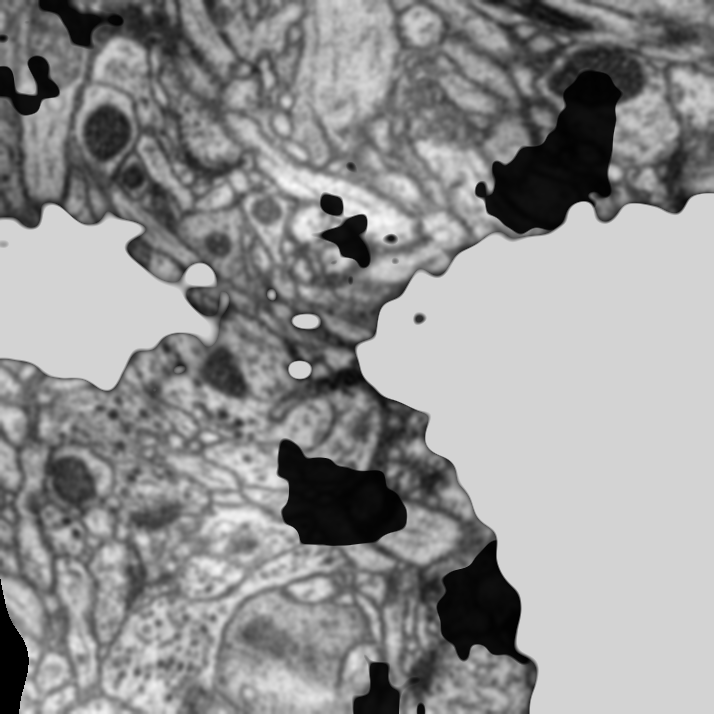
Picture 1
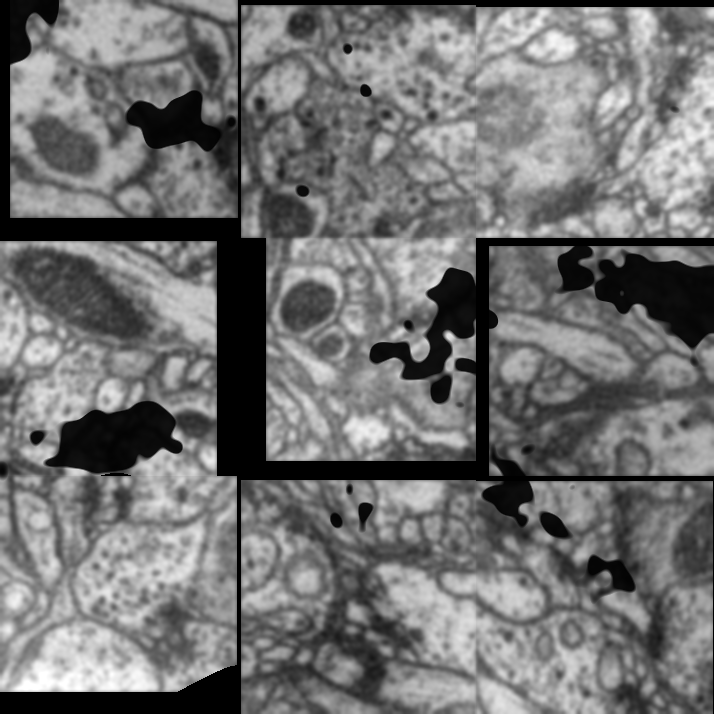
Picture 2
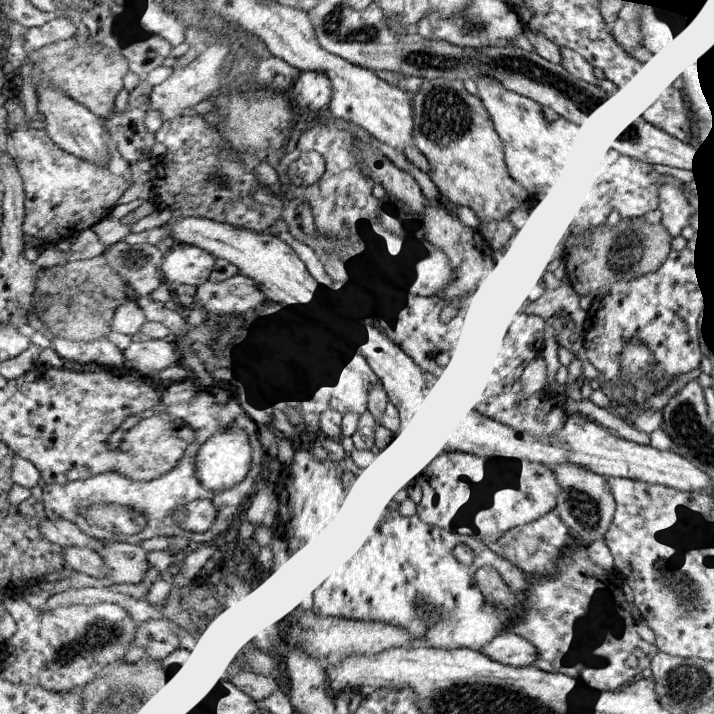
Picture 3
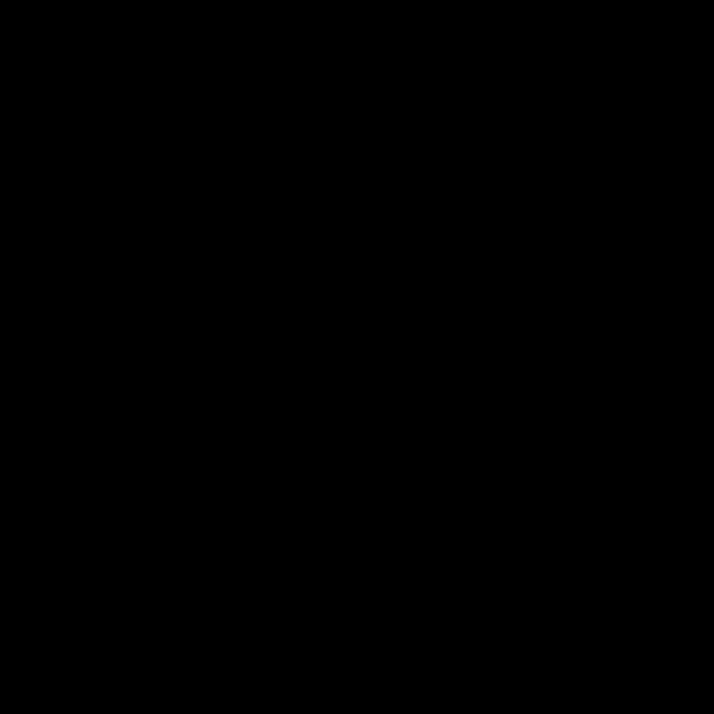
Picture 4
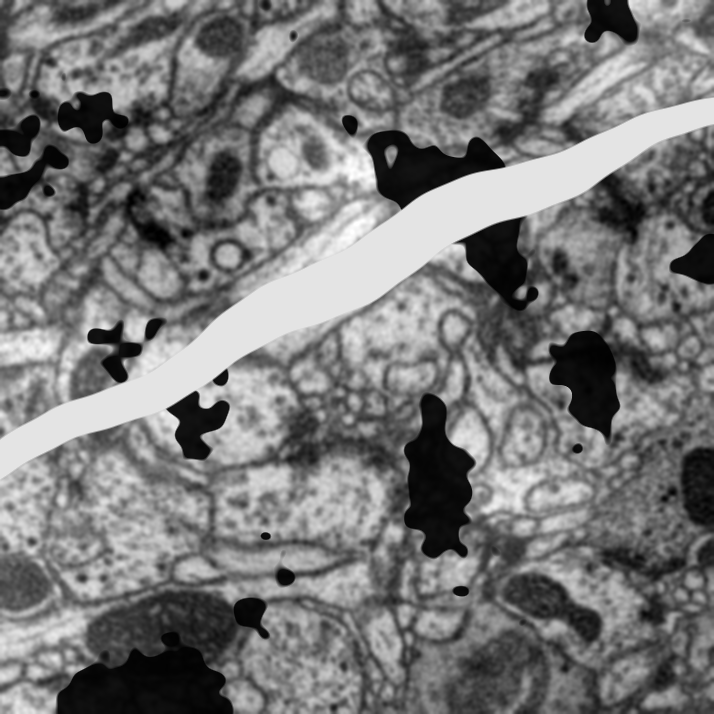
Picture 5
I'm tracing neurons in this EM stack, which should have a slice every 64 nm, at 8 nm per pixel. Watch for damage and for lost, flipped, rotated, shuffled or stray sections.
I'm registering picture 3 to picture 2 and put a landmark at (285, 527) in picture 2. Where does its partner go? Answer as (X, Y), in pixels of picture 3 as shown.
(208, 410)

